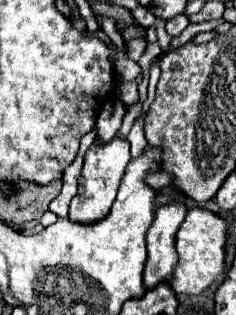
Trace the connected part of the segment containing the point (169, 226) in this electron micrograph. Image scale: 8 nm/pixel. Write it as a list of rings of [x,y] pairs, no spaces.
[[[165,203],[157,209],[155,221],[147,233],[147,263],[143,271],[143,283],[151,289],[163,279],[171,279],[175,263],[179,259],[175,249],[175,235],[187,215],[185,203]]]

